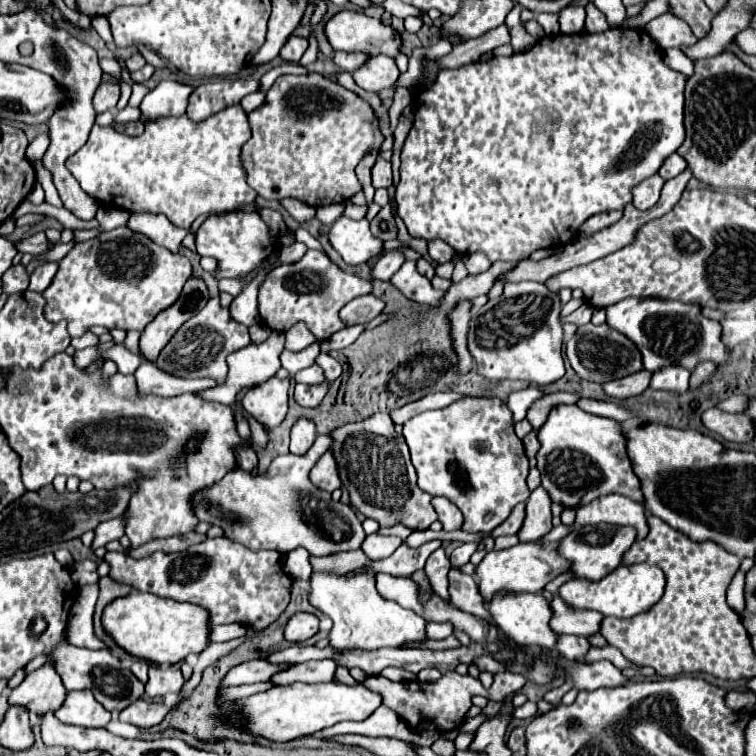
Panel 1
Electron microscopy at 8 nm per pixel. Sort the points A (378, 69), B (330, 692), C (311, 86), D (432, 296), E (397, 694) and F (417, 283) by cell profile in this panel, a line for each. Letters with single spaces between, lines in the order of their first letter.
A
B
C
D F
E

